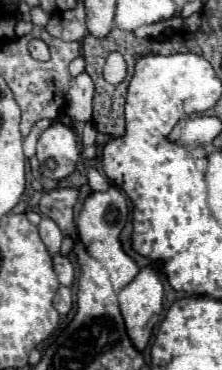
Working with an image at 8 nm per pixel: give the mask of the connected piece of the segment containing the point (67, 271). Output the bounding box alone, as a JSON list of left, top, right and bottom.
[53,253,75,287]

